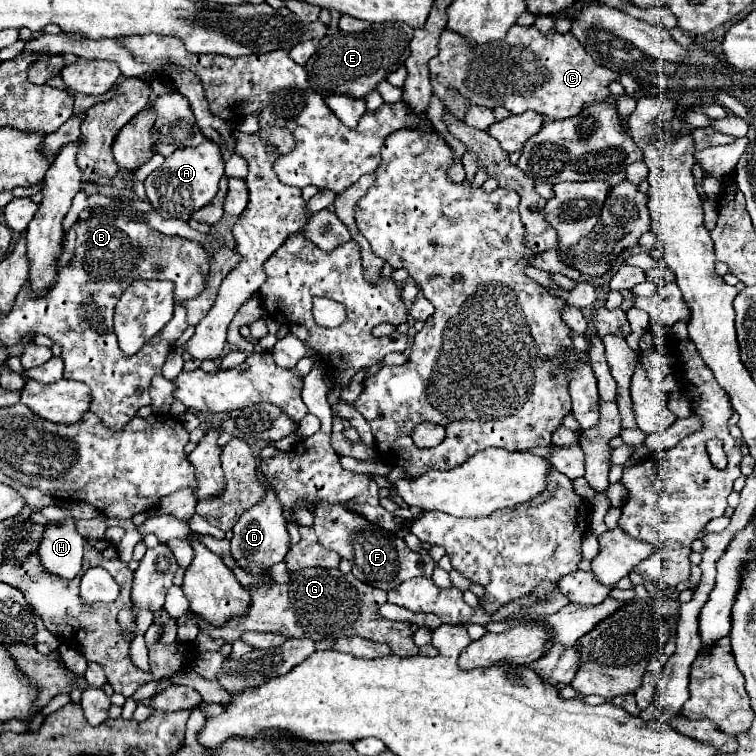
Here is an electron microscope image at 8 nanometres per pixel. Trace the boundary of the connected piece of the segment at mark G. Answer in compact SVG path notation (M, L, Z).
M309 567L291 573L289 585L273 583L271 587L247 587L247 591L251 595L251 603L245 615L231 617L223 627L213 627L211 623L195 615L199 631L207 633L213 639L225 639L225 643L235 643L245 631L273 631L285 637L309 637L313 641L335 641L345 635L359 635L377 643L387 643L399 657L417 655L409 623L395 623L379 615L379 605L387 601L387 593L365 585L353 573Z

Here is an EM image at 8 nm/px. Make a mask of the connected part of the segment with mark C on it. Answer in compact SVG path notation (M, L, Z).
M513 25L505 39L491 41L489 45L469 45L469 41L461 41L461 37L445 29L439 37L439 53L429 61L429 71L443 77L475 105L493 109L499 103L515 115L531 109L549 119L573 117L585 105L607 99L607 85L617 81L611 69L589 57L573 33L545 37L535 27L521 25Z

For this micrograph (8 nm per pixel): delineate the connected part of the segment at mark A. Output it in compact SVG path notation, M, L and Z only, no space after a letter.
M203 141L197 147L177 149L173 155L169 155L165 159L165 163L161 165L161 171L155 169L143 181L145 191L147 191L147 199L161 217L189 221L197 209L201 209L203 205L207 205L215 197L219 179L225 175L223 167L225 165L223 165L221 149L213 141Z

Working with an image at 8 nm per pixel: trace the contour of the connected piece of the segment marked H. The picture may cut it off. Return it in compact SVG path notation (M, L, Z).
M65 517L63 521L49 523L43 527L37 553L43 561L43 567L49 573L65 579L73 579L81 571L83 545L85 539L77 533L75 519Z

